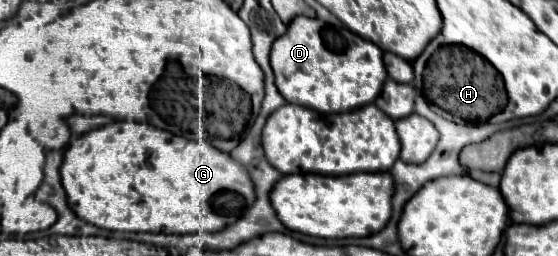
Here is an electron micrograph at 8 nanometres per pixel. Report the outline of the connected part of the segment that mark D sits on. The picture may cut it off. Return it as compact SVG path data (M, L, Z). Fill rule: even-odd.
M298 16L288 24L288 32L274 42L270 64L284 100L318 110L320 114L350 112L372 104L388 78L382 50L376 44L360 38L346 26L334 28L320 18L308 16Z

